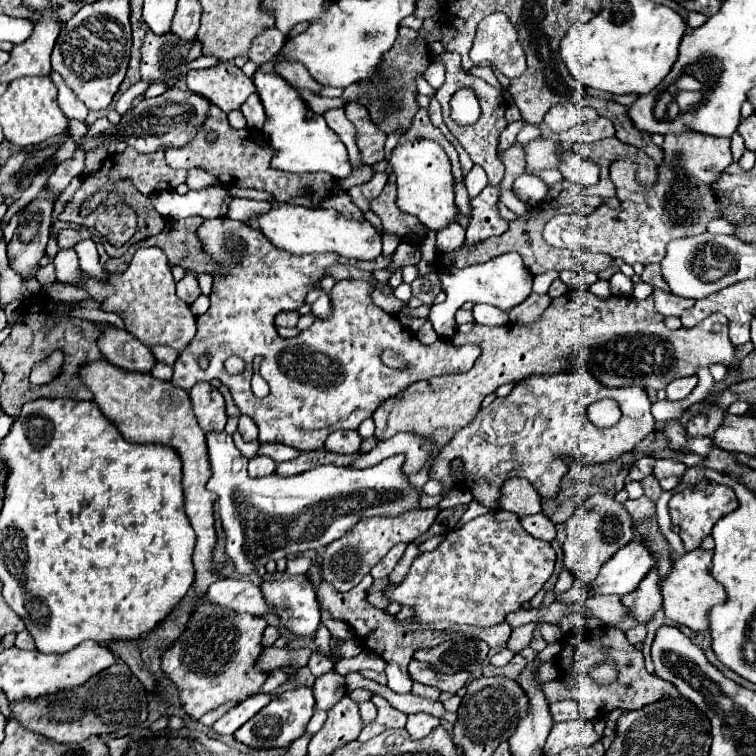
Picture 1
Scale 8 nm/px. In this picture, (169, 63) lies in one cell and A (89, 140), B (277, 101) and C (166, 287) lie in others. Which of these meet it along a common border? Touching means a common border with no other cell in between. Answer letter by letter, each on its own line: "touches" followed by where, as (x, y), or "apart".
A: touches (175, 87)
B: apart
C: apart

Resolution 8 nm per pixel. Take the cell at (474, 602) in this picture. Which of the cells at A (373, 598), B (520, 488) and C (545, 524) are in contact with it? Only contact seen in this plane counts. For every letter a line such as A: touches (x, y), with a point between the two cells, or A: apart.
A: touches (386, 596)
B: touches (509, 510)
C: touches (530, 533)

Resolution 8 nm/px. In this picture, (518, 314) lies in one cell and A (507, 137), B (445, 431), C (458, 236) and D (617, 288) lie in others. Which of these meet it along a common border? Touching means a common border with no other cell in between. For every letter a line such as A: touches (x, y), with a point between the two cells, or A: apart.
A: apart
B: touches (532, 322)
C: apart
D: apart

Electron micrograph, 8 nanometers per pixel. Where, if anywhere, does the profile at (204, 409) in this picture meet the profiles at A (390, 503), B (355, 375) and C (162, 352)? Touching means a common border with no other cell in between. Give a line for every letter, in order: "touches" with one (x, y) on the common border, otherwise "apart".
A: touches (215, 430)
B: touches (198, 381)
C: apart

